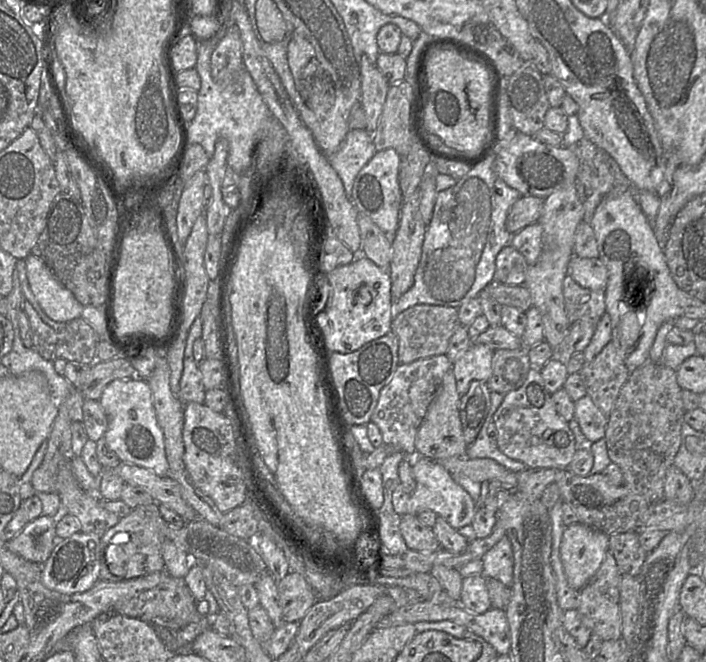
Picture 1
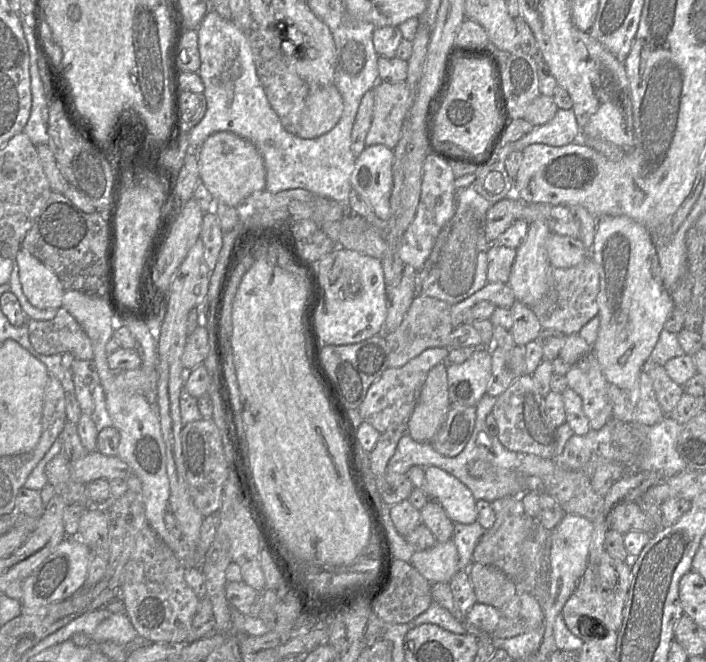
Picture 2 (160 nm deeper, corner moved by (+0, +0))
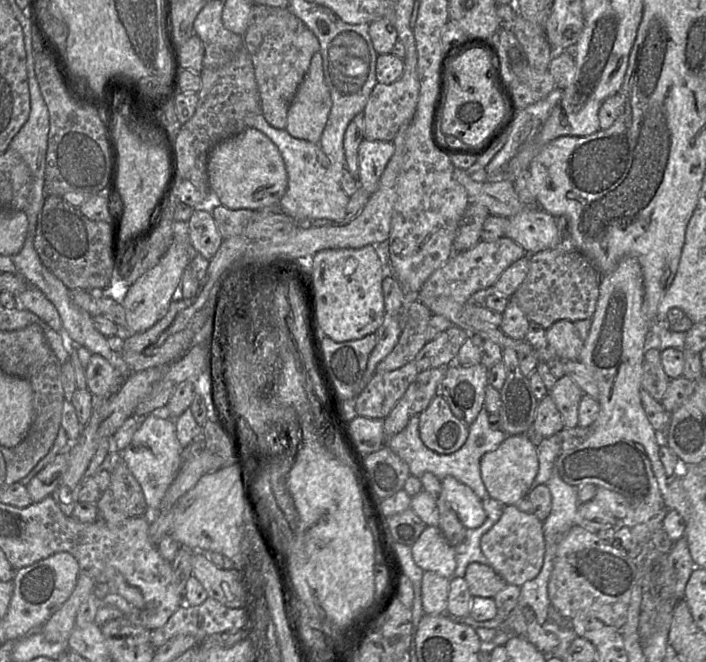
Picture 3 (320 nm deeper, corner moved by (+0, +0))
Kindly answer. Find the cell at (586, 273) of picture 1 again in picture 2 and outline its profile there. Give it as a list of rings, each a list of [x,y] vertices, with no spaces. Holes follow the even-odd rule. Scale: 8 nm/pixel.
[[[551,233],[546,242],[546,251],[552,267],[570,268],[583,262],[589,255],[579,238]]]

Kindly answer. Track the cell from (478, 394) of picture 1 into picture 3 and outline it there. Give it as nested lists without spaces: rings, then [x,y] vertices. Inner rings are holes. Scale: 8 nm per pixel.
[[[435,395],[428,407],[419,414],[419,435],[430,450],[439,454],[451,454],[459,450],[469,435],[469,425],[458,419],[442,395]]]

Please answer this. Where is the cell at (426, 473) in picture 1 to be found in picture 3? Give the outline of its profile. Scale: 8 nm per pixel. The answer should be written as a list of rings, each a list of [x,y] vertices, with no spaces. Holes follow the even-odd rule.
[[[452,476],[443,478],[441,485],[446,500],[465,528],[476,529],[487,520],[482,500],[476,496],[471,488]]]

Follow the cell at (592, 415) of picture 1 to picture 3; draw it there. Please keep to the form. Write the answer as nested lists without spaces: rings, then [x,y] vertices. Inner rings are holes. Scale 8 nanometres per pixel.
[[[564,375],[556,381],[549,395],[561,414],[564,427],[577,427],[578,408],[583,393],[576,383],[569,376]]]

